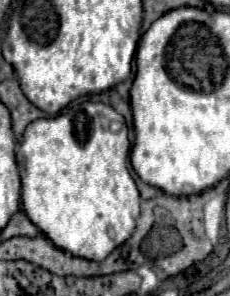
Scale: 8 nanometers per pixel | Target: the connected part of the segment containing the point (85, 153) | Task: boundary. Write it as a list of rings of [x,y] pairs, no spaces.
[[[77,102],[77,104],[71,104],[67,110],[63,110],[61,114],[53,116],[53,118],[39,118],[35,122],[31,122],[27,128],[25,128],[25,134],[23,134],[23,142],[19,144],[16,149],[16,162],[19,166],[19,174],[21,174],[21,206],[23,206],[23,212],[29,216],[29,220],[61,250],[77,256],[77,258],[85,258],[85,260],[93,260],[93,262],[101,262],[105,260],[117,246],[121,246],[135,230],[135,222],[139,218],[139,204],[141,204],[141,198],[139,198],[139,190],[135,186],[135,180],[131,178],[129,174],[129,168],[127,168],[127,160],[129,160],[129,138],[127,138],[127,126],[123,124],[123,128],[119,132],[111,132],[109,130],[109,124],[117,120],[117,122],[123,122],[123,116],[119,112],[115,112],[111,106],[107,104],[101,104],[101,102]]]

